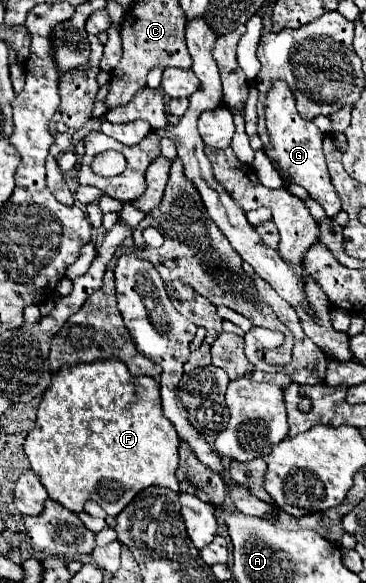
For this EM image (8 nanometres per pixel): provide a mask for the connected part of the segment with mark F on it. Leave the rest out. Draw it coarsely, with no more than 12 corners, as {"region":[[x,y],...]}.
{"region":[[62,367],[24,453],[50,499],[116,517],[178,491],[158,383]]}

